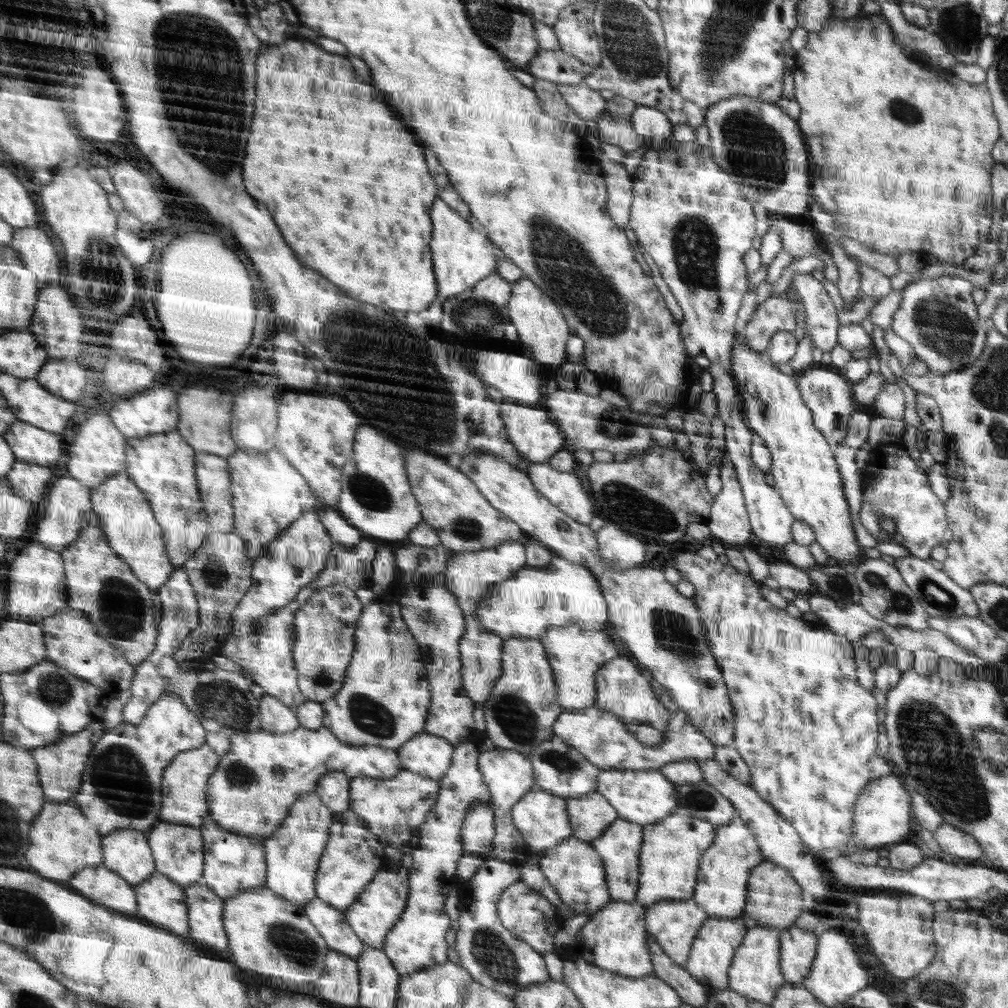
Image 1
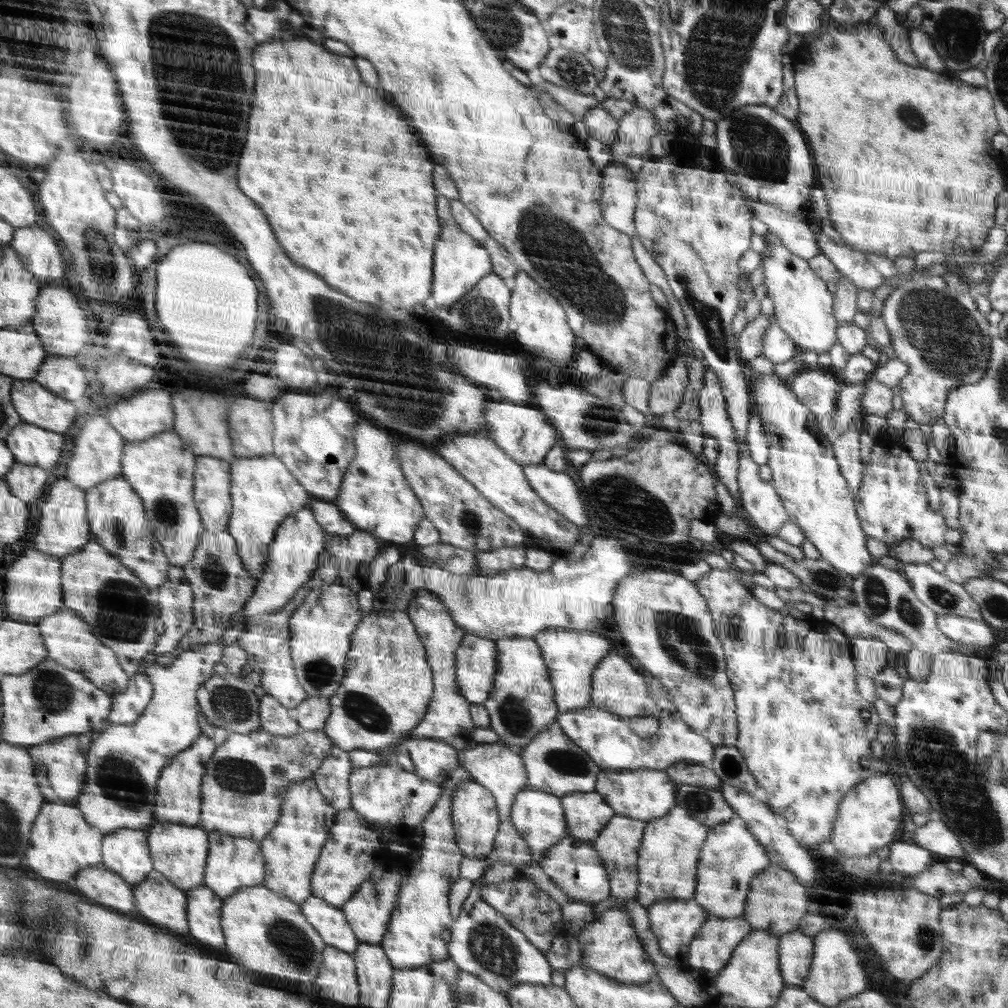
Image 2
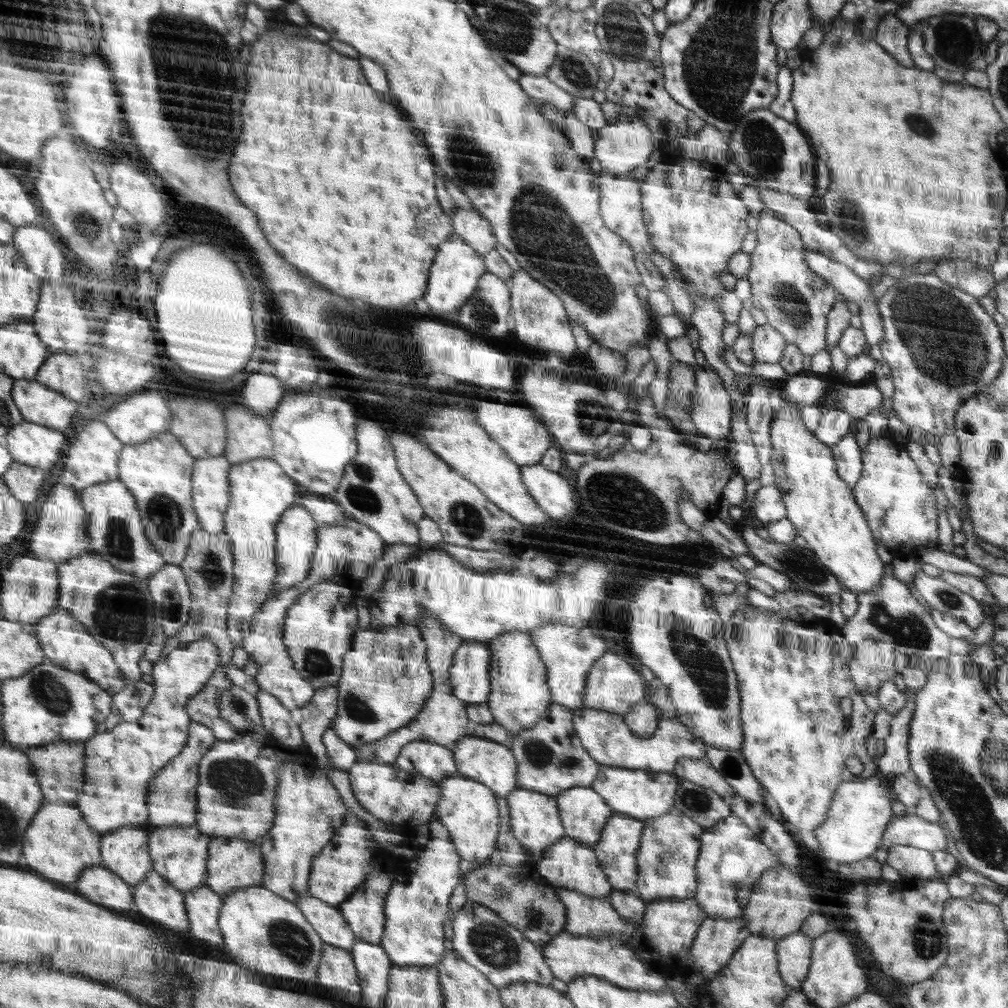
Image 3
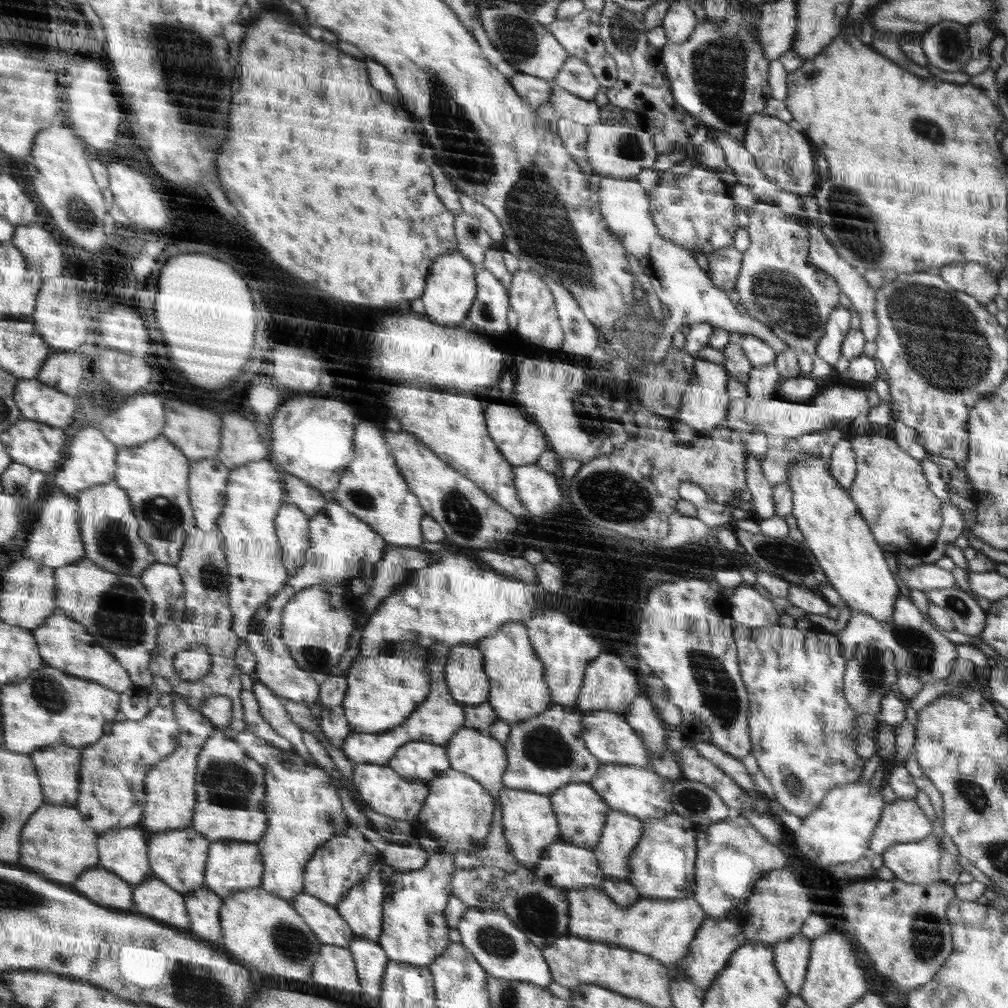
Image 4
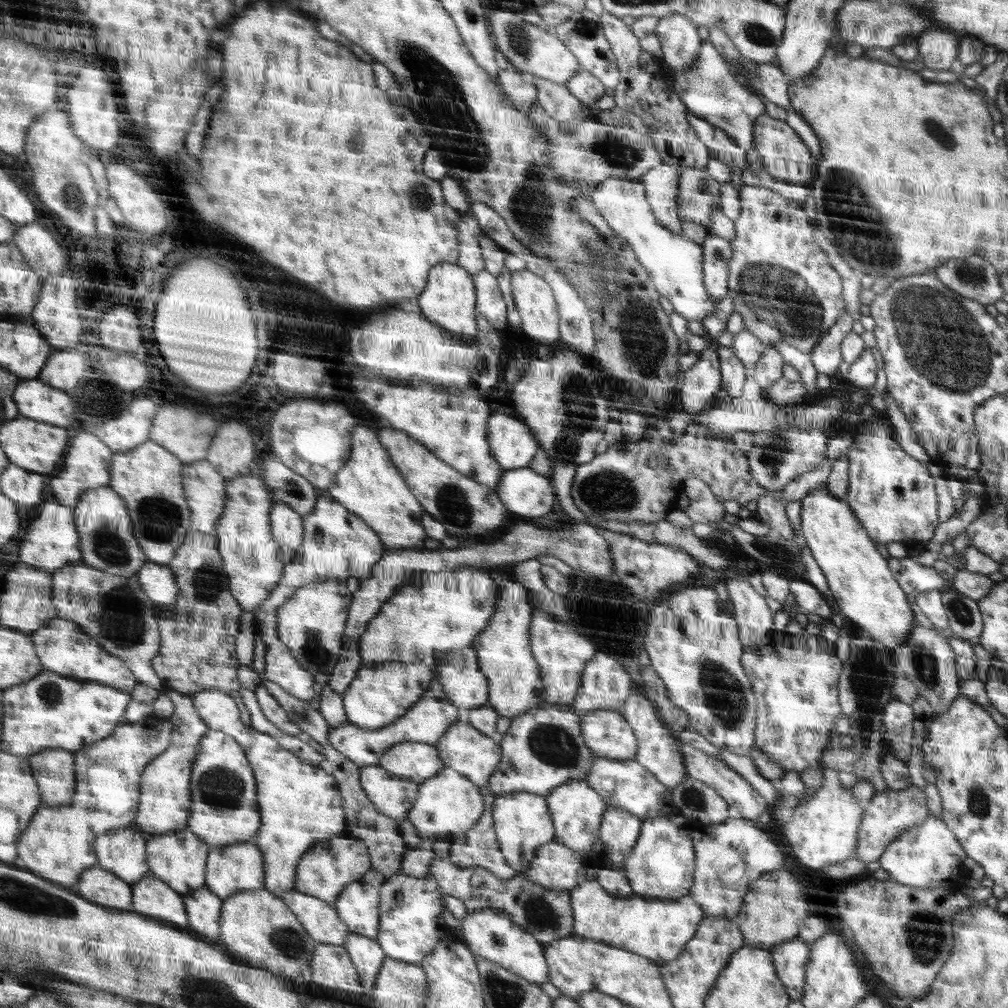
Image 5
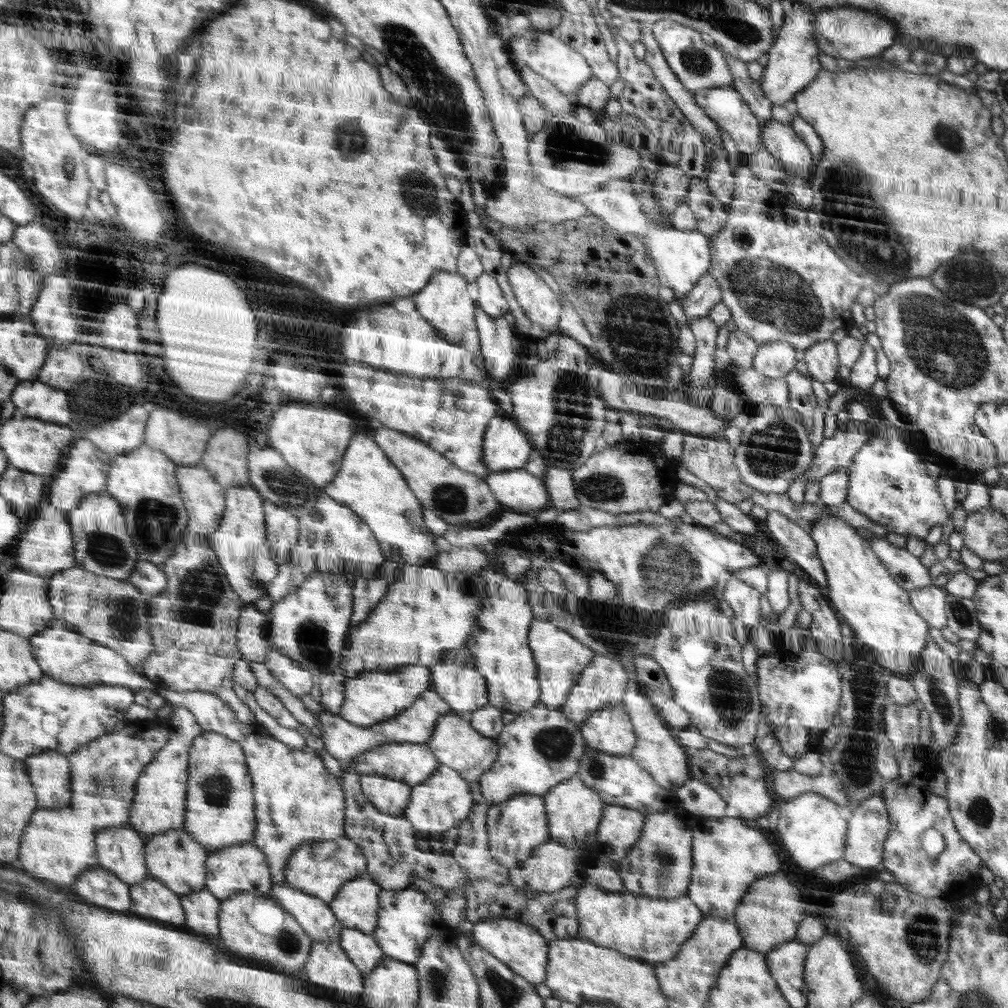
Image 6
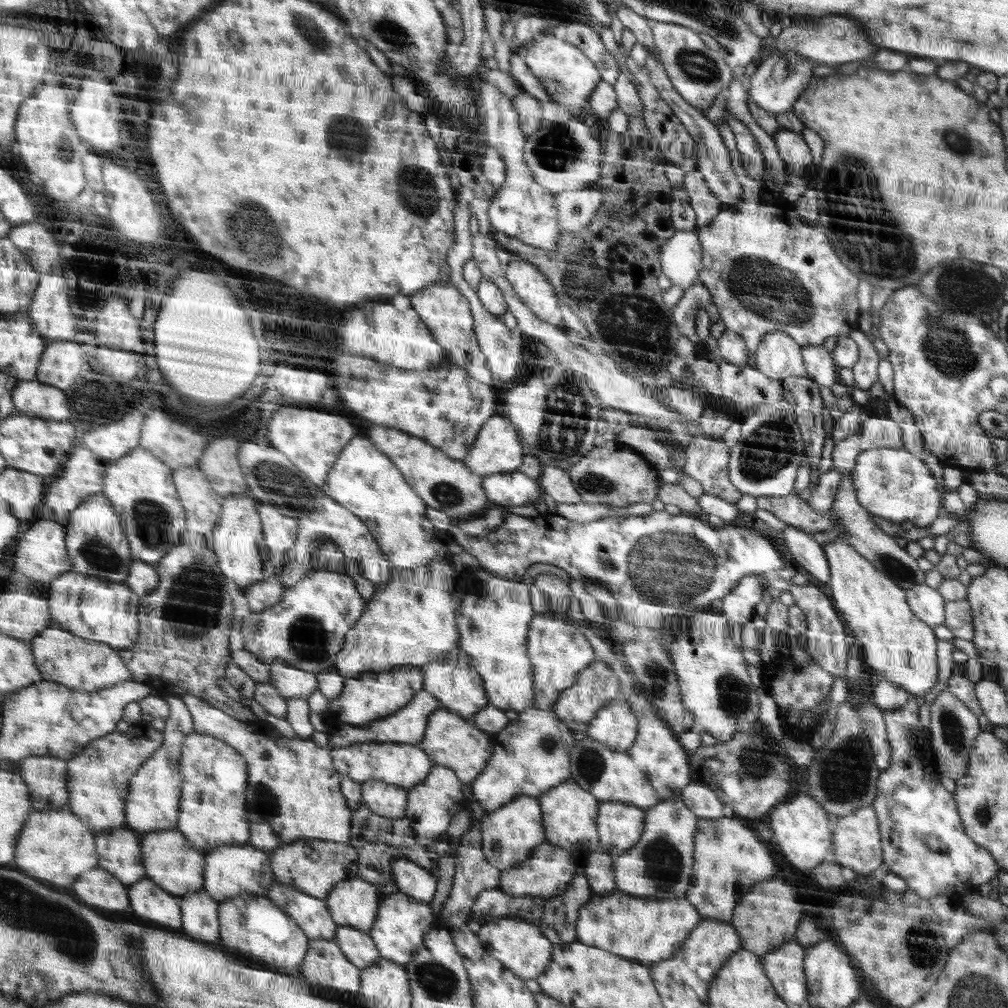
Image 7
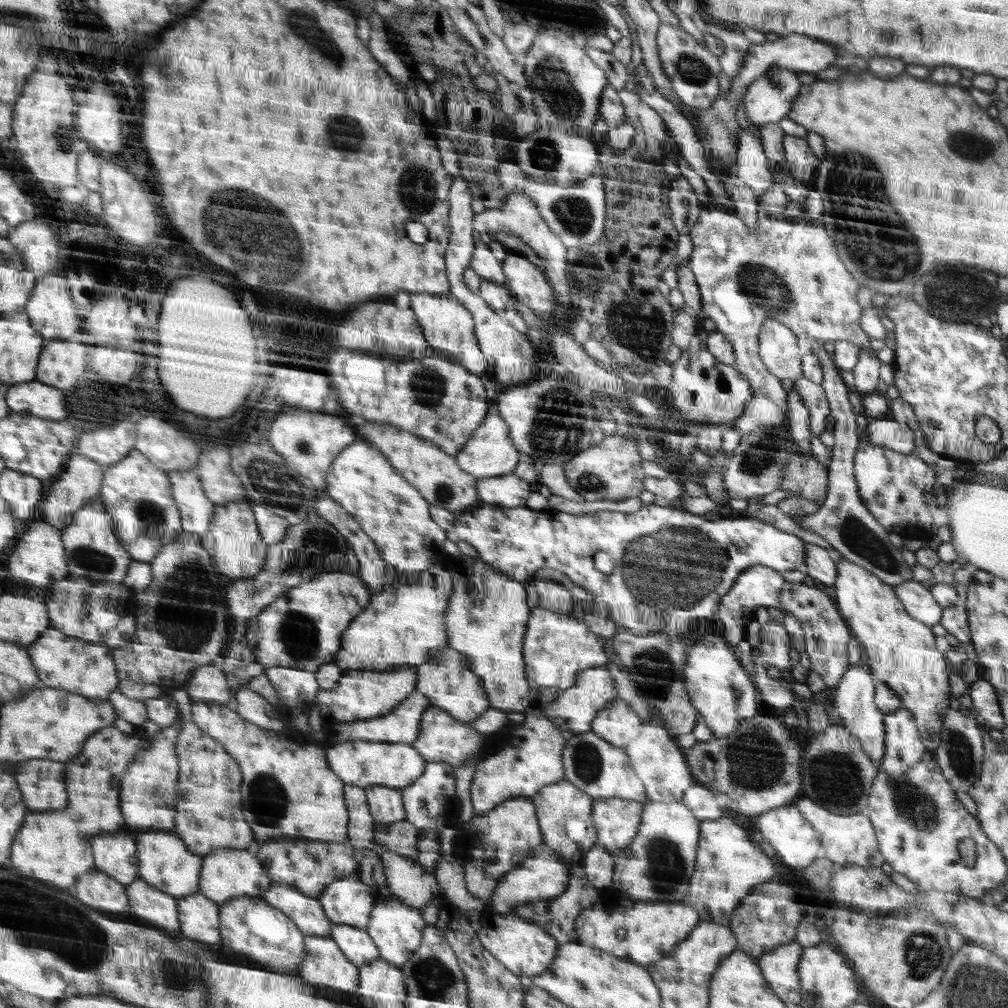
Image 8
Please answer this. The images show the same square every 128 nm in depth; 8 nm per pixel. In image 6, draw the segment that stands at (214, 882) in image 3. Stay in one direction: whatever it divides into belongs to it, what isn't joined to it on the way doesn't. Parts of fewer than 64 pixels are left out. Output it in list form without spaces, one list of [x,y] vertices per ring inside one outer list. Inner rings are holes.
[[[251,842],[211,851],[207,889],[224,901],[244,892],[256,892],[256,894],[264,895],[264,892],[273,888],[272,882],[270,882],[272,872],[268,872],[268,864],[266,864],[267,858],[268,856],[264,856],[260,852],[260,848]]]

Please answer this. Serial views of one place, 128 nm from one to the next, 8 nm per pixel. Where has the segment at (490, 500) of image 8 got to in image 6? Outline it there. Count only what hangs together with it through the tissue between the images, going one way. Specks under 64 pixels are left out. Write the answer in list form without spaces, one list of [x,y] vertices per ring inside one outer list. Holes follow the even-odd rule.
[[[523,468],[512,472],[490,472],[485,481],[498,502],[519,513],[542,510],[548,504],[549,494],[546,494],[544,482]]]

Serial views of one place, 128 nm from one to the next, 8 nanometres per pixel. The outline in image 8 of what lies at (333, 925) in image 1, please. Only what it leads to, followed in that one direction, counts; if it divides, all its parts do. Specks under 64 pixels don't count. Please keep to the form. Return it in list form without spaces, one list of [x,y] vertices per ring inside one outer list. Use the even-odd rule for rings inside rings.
[[[274,883],[262,896],[270,906],[278,907],[289,915],[307,937],[332,935],[334,922],[325,913],[318,898],[306,896],[287,883]]]

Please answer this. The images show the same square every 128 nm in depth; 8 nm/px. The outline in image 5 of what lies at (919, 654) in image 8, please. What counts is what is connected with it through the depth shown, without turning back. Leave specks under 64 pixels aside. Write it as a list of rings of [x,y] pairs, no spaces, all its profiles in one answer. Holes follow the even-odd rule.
[[[825,486],[816,487],[800,503],[800,537],[825,574],[837,611],[854,622],[862,630],[862,635],[868,635],[881,649],[892,651],[895,646],[906,642],[916,623],[906,592],[888,570],[888,562],[878,554],[874,542],[868,538],[869,532],[860,526],[861,522],[856,520],[853,510],[842,500],[834,498]]]

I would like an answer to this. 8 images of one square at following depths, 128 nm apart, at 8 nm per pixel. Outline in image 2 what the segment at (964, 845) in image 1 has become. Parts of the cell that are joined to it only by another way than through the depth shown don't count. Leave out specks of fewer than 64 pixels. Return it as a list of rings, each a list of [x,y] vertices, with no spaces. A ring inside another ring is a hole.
[[[937,817],[927,822],[922,827],[917,827],[916,833],[905,834],[906,840],[923,846],[935,856],[941,855],[963,860],[966,850],[958,834],[954,833]]]

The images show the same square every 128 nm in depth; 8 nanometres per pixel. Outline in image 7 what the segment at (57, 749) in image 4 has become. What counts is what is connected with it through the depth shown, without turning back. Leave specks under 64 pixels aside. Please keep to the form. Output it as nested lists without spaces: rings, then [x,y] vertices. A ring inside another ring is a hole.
[[[55,756],[30,757],[22,764],[22,776],[30,782],[33,808],[52,810],[70,804],[69,761]]]

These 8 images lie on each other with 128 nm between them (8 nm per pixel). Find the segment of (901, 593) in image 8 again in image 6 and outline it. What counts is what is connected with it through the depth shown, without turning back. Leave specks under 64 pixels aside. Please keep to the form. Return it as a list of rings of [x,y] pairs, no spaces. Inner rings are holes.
[[[936,585],[926,586],[918,590],[910,591],[911,602],[917,613],[930,623],[930,627],[942,629],[946,627],[947,616],[945,615],[945,596],[943,587]]]

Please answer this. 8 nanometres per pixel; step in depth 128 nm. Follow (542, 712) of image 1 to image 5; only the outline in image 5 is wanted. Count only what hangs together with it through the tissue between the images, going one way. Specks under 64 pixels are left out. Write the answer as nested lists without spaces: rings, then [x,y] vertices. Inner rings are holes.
[[[499,573],[490,574],[498,586],[498,604],[495,614],[486,630],[474,639],[471,647],[477,654],[477,661],[490,682],[490,698],[488,704],[499,715],[506,718],[518,718],[546,704],[544,685],[540,676],[540,667],[533,657],[530,646],[530,618],[533,618],[532,608],[528,604],[526,587],[516,584]]]

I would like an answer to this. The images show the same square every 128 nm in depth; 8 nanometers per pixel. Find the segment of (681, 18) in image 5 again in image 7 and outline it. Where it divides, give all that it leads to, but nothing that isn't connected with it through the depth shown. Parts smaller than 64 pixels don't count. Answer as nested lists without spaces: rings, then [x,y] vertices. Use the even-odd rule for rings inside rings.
[[[650,21],[649,26],[658,58],[664,65],[674,89],[688,104],[705,111],[705,108],[714,102],[714,96],[720,90],[724,92],[724,88],[730,87],[730,82],[734,80],[734,70],[725,61],[721,51],[716,52],[704,46],[697,31],[672,22]]]

